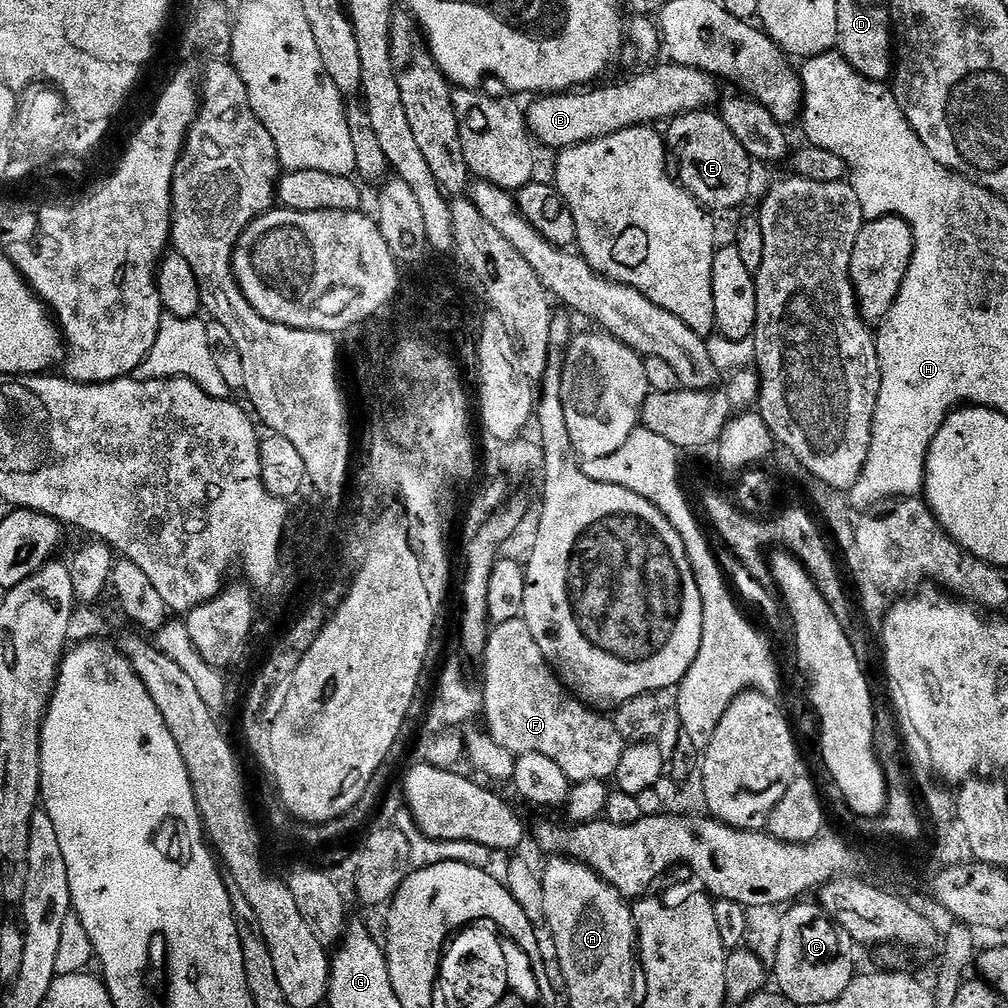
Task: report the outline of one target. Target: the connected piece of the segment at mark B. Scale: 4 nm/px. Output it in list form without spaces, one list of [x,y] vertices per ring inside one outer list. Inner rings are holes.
[[[663,63],[652,66],[657,68],[649,72],[640,72],[629,80],[620,80],[605,88],[592,86],[587,90],[544,94],[533,99],[536,101],[526,108],[528,132],[546,147],[563,150],[573,148],[575,144],[618,134],[618,130],[652,126],[657,123],[655,120],[671,122],[684,112],[699,112],[713,107],[717,77],[690,66]]]

